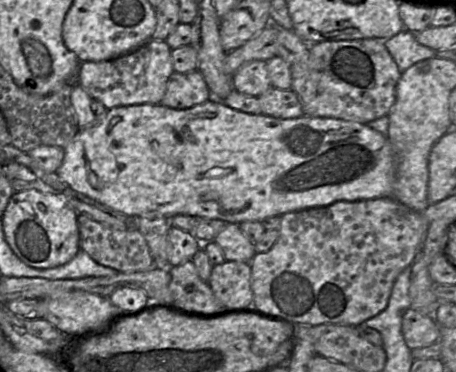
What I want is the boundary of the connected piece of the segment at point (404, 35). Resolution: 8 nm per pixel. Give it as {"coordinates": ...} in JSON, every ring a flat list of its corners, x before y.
{"coordinates":[[407,29,386,40,385,46,401,73,420,61,436,57,437,53,420,44,416,34]]}

